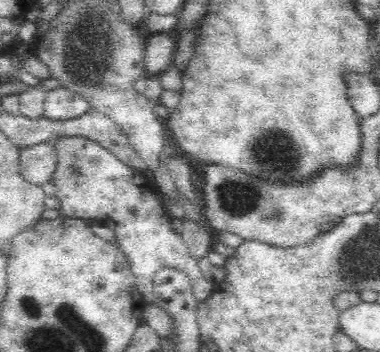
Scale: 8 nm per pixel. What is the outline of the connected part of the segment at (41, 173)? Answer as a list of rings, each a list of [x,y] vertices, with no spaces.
[[[43,142],[31,148],[21,150],[21,168],[23,176],[33,182],[41,184],[51,180],[61,164],[61,158],[57,154],[57,144],[55,142]]]

